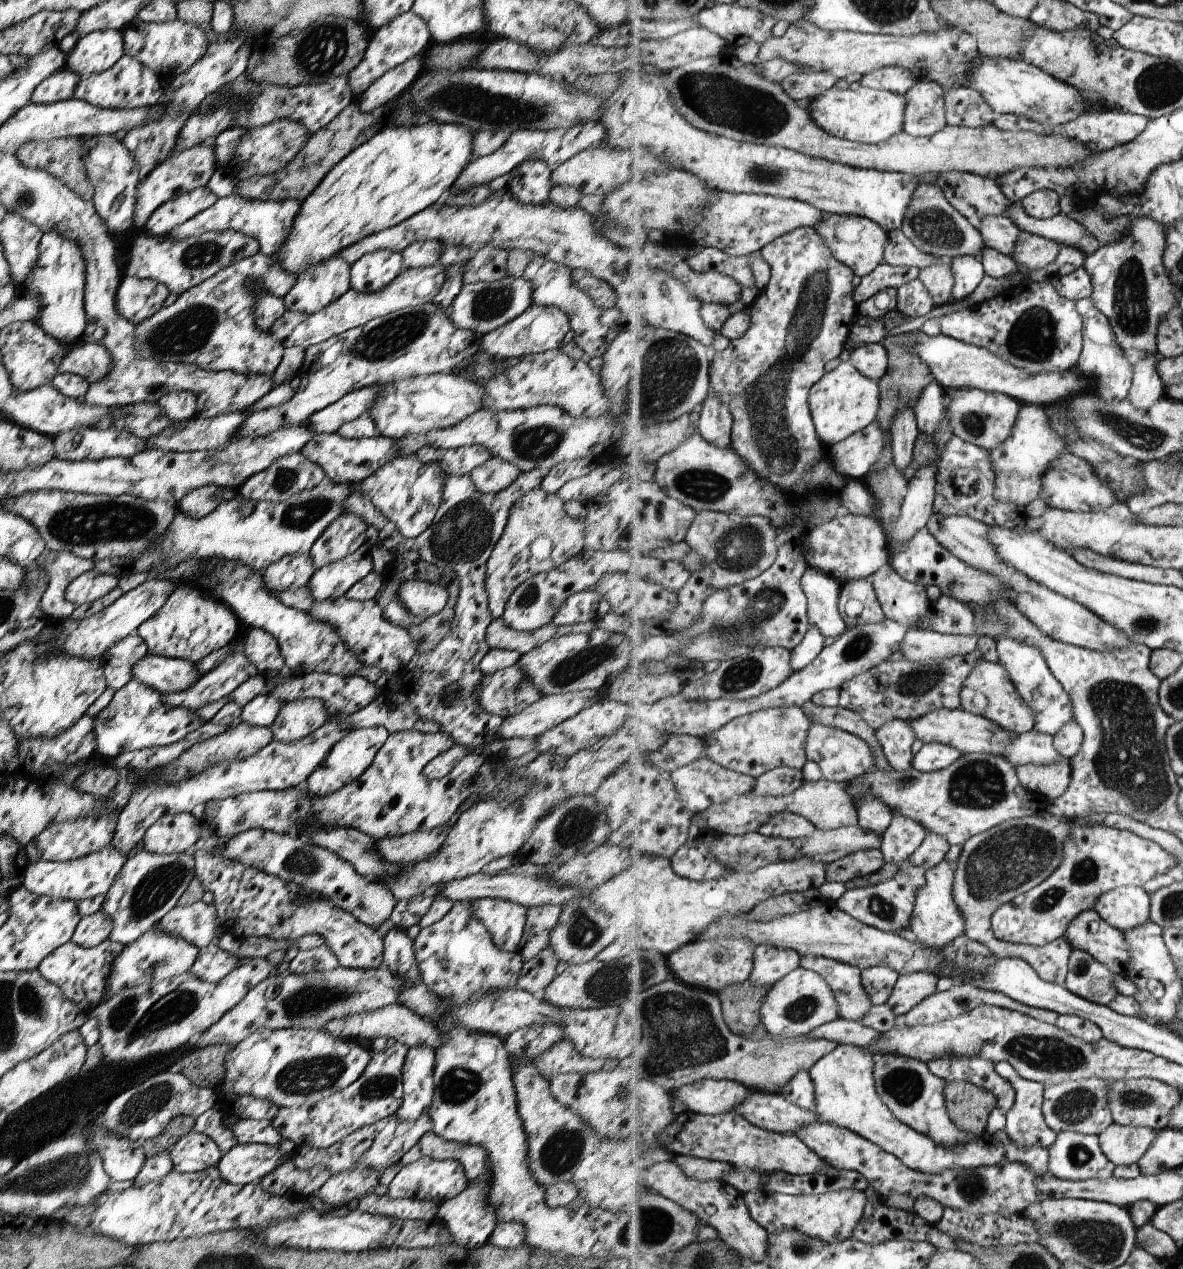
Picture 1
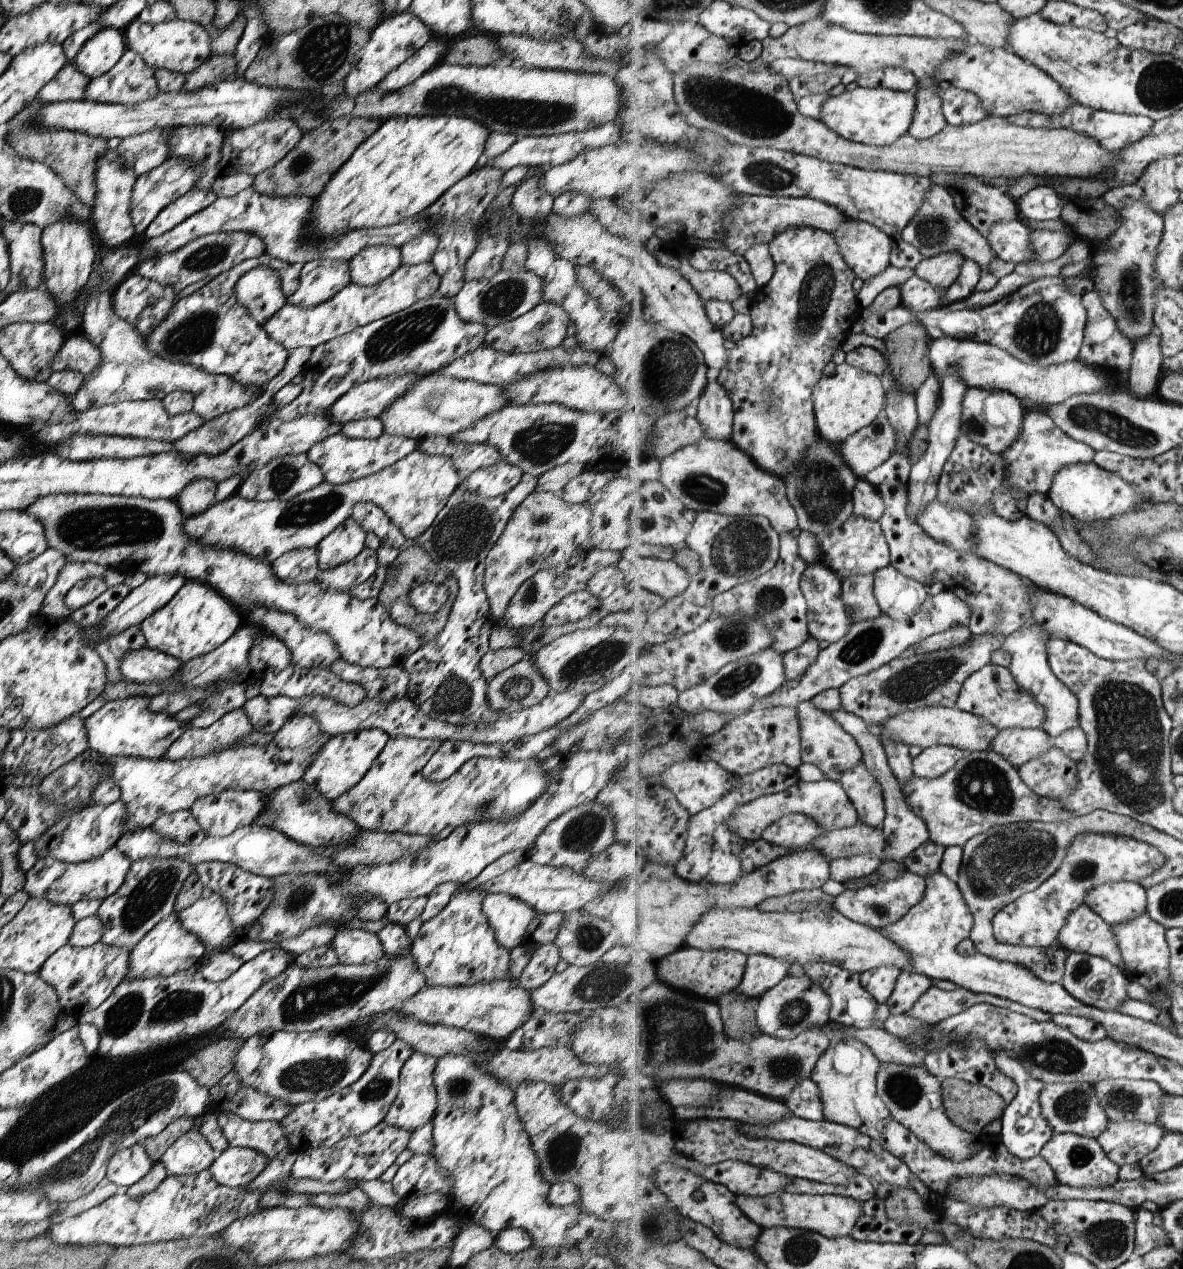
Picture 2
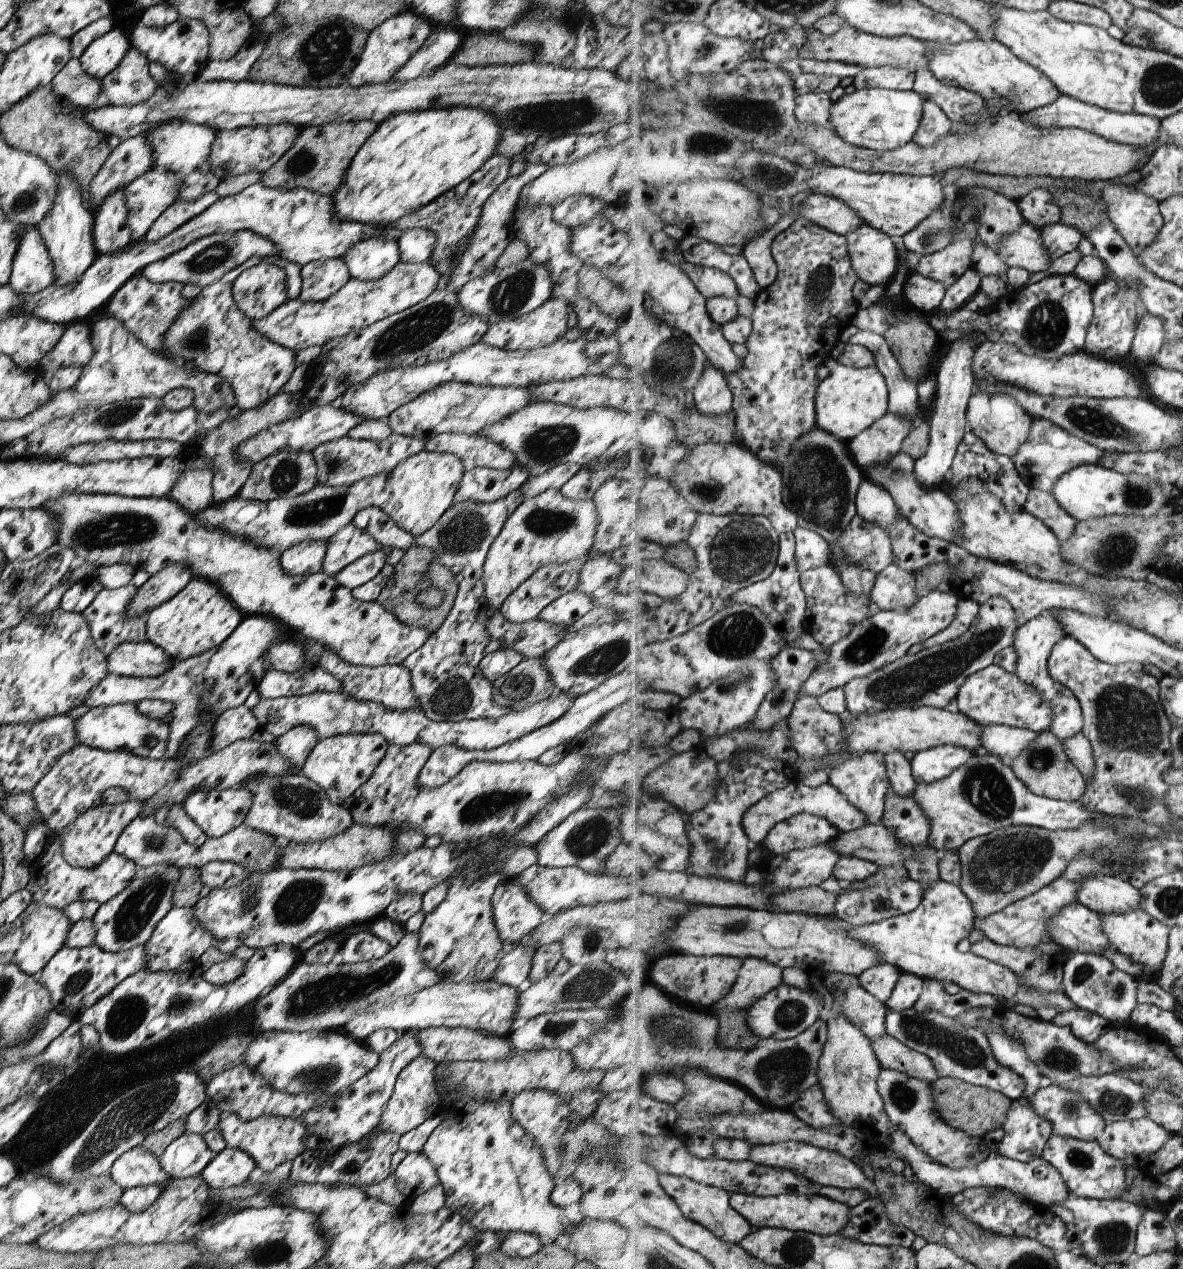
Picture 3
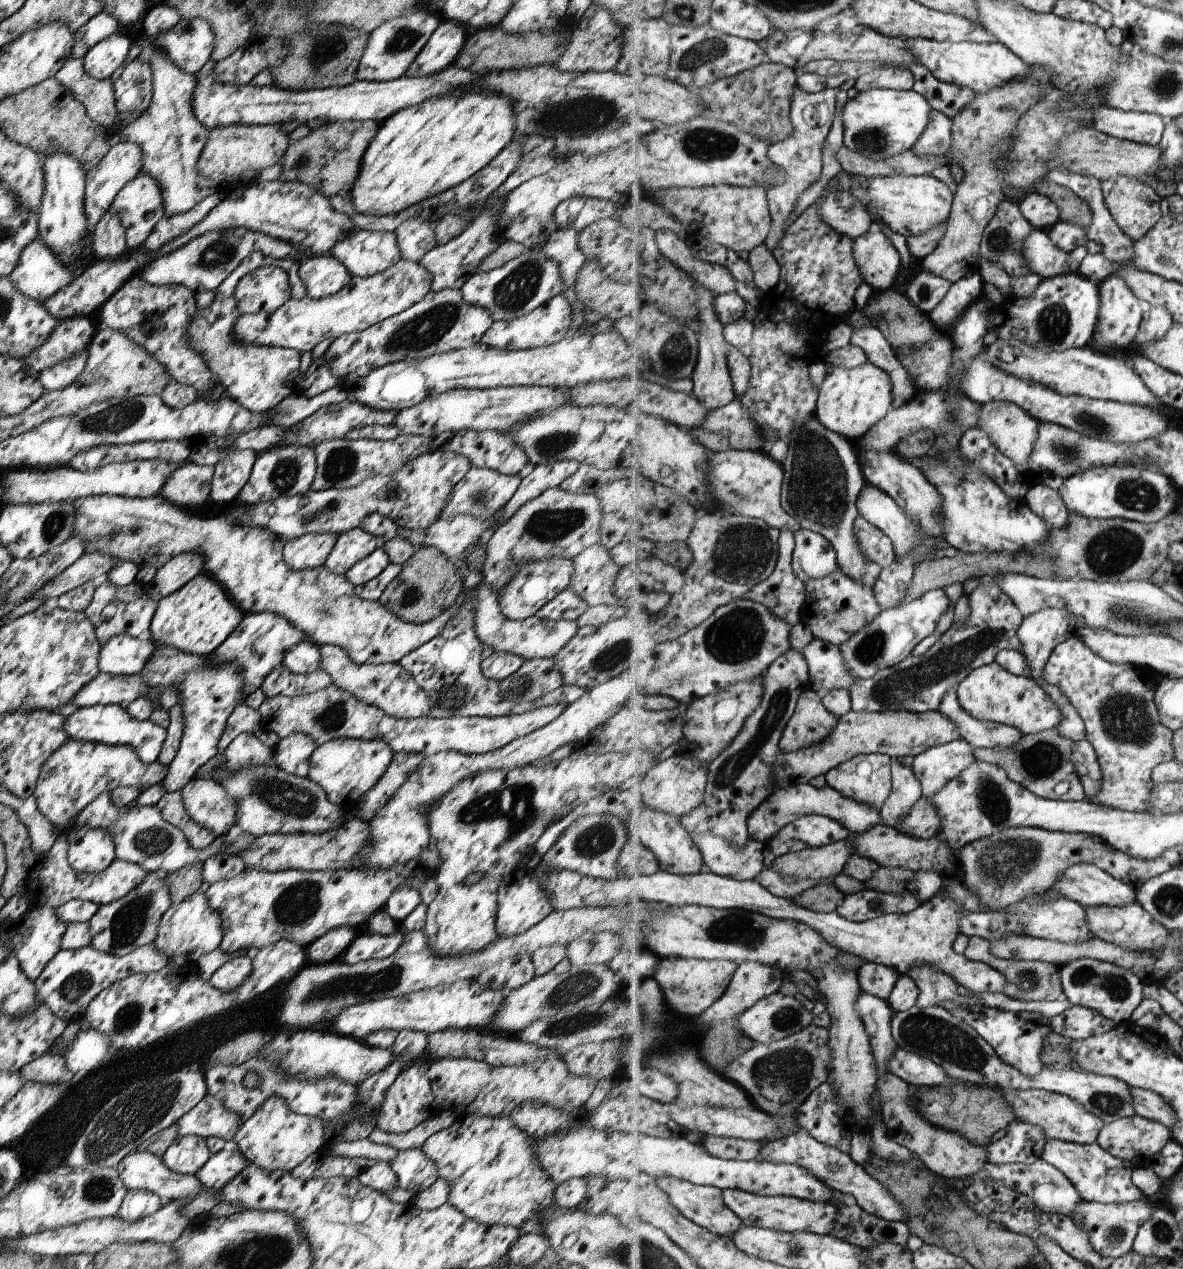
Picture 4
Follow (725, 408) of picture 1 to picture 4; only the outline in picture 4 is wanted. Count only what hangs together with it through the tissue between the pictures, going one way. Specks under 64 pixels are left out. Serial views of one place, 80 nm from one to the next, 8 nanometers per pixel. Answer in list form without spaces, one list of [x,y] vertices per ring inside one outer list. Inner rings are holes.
[[[697,284],[696,291],[698,294],[698,309],[700,310],[699,318],[702,330],[699,336],[700,357],[691,379],[693,380],[693,394],[706,406],[708,411],[712,411],[723,408],[730,402],[733,402],[737,398],[737,394],[728,364],[726,363],[728,350],[724,347],[724,344],[727,342],[724,338],[724,324],[718,319],[715,310],[717,295],[714,295],[709,289],[699,287]]]

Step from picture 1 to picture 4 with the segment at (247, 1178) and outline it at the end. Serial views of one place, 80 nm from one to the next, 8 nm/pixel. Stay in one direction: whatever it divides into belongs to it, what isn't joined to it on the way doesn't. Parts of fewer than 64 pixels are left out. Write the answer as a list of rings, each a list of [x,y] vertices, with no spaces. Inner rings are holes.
[[[223,1150],[211,1154],[209,1160],[194,1174],[204,1189],[222,1189],[249,1164],[238,1150]]]

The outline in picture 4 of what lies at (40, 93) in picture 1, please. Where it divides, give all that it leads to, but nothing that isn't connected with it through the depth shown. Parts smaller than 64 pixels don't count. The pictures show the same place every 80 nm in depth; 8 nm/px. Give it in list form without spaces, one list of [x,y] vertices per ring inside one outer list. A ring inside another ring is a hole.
[[[73,58],[65,61],[53,79],[70,91],[71,96],[84,106],[87,116],[103,130],[112,133],[119,130],[110,80],[92,79],[82,69],[81,60]]]

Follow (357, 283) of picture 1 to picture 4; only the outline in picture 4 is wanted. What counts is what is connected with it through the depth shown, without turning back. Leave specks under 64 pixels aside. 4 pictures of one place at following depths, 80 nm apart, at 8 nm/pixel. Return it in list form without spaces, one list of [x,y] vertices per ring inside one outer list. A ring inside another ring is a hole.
[[[359,228],[336,242],[329,254],[339,260],[352,277],[361,278],[382,273],[400,259],[394,232]]]

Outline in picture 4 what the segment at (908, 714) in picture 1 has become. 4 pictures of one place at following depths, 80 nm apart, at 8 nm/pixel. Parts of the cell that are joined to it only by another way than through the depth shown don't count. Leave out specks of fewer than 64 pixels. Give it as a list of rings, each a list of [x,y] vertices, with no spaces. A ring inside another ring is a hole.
[[[998,580],[979,586],[969,594],[969,598],[968,620],[963,623],[953,622],[949,630],[925,653],[909,655],[901,663],[886,668],[883,672],[879,671],[877,676],[857,679],[849,688],[852,709],[857,712],[894,711],[899,708],[918,713],[939,711],[945,695],[953,687],[959,686],[975,669],[993,664],[999,650],[1021,650],[1018,628],[1022,626],[1024,616]]]

